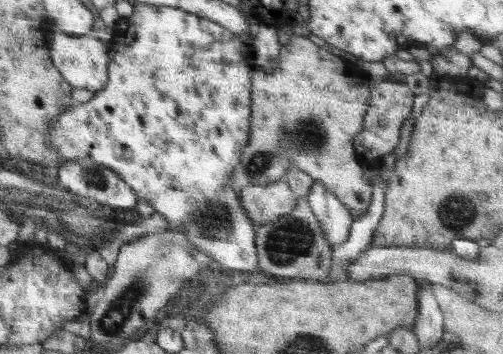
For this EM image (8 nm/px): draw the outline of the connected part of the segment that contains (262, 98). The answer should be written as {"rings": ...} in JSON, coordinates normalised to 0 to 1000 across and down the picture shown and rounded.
{"rings":[[[581,99],[575,121],[559,130],[555,153],[551,155],[557,167],[553,189],[549,192],[529,192],[511,189],[501,206],[501,291],[503,291],[503,322],[499,336],[499,387],[497,398],[491,404],[489,421],[481,427],[479,446],[475,449],[473,466],[465,477],[465,500],[461,500],[459,525],[475,540],[479,531],[489,525],[521,525],[545,517],[559,506],[559,500],[571,486],[571,477],[579,466],[586,466],[596,475],[604,489],[616,494],[626,508],[640,514],[664,551],[696,590],[698,610],[704,619],[714,619],[718,610],[728,605],[728,588],[736,582],[738,556],[744,545],[742,520],[736,520],[732,506],[722,494],[724,486],[724,458],[706,427],[706,390],[722,370],[724,342],[728,336],[728,319],[736,291],[740,288],[740,246],[738,234],[724,234],[712,223],[700,223],[700,206],[688,201],[680,184],[688,184],[692,172],[680,172],[672,155],[660,155],[656,144],[648,141],[638,130],[624,124],[612,105]]]}

